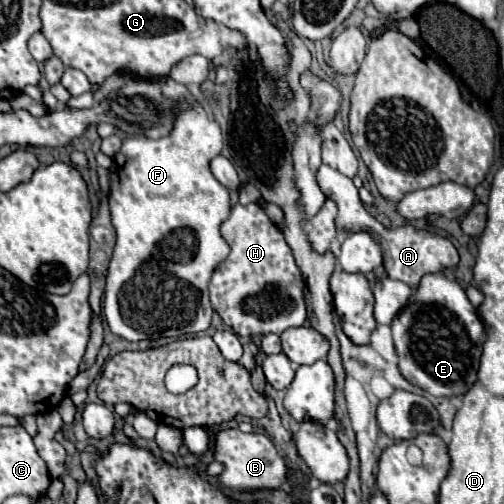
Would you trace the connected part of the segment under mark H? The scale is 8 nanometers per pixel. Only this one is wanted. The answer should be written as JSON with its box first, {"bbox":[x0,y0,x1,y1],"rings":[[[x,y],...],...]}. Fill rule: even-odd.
{"bbox":[209,203,307,337],"rings":[[[237,203],[231,209],[229,219],[221,225],[221,235],[229,243],[231,253],[229,257],[213,271],[213,277],[209,281],[209,295],[213,309],[221,315],[223,323],[229,325],[237,335],[249,337],[249,335],[269,335],[277,333],[281,335],[289,327],[301,327],[307,319],[307,305],[303,295],[303,277],[301,271],[293,259],[293,253],[279,231],[277,225],[269,221],[263,207],[259,203],[241,205]]]}

